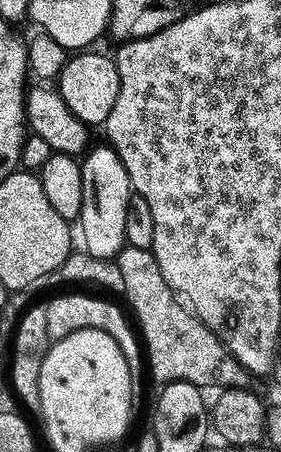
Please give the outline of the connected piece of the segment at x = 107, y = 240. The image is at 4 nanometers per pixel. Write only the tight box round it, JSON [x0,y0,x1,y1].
[79,145,135,260]

